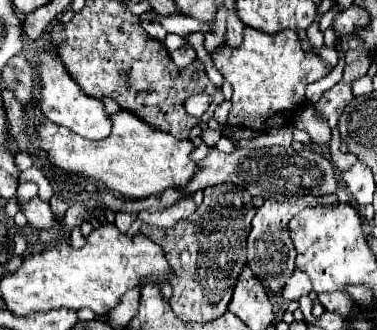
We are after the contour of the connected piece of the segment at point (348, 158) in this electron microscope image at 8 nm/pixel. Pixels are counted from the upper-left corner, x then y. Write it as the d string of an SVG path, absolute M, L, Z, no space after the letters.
M339 127L332 129L332 137L329 145L329 153L334 165L340 170L345 171L351 168L357 161L357 157L353 153L343 153L340 150L340 131Z

